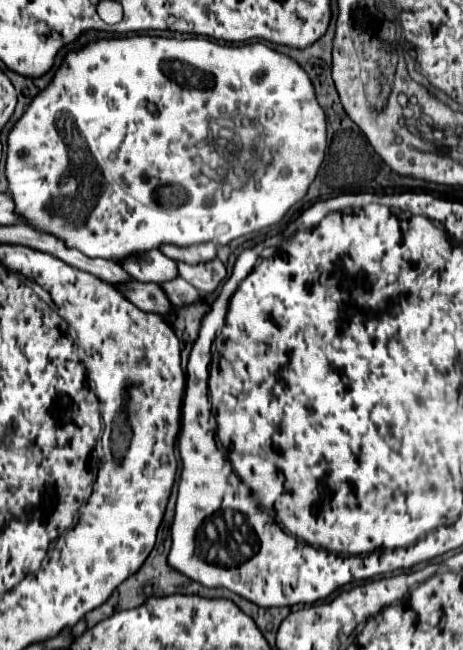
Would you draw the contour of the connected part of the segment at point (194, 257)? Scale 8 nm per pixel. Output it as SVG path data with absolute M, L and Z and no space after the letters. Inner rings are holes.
M202 243L202 245L194 245L194 247L172 247L172 245L162 245L160 251L174 259L174 261L182 261L182 263L190 263L190 265L198 265L198 263L208 263L212 259L216 259L216 245L214 243Z

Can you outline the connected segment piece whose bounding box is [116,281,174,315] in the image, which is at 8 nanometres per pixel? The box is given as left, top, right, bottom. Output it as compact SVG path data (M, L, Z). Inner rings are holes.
M128 281L122 285L116 285L124 291L124 295L142 311L146 313L158 313L166 315L174 309L170 299L166 299L166 293L156 283L140 283L140 281Z

